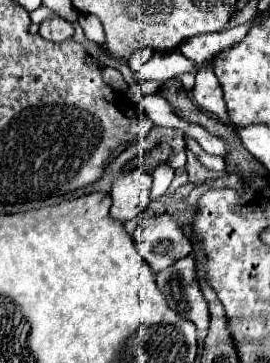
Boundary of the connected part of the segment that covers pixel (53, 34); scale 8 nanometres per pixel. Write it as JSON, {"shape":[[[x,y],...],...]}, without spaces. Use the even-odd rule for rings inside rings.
{"shape":[[[55,16],[55,18],[47,18],[41,22],[41,28],[39,28],[39,34],[47,40],[65,40],[65,38],[71,38],[73,36],[73,24]]]}

